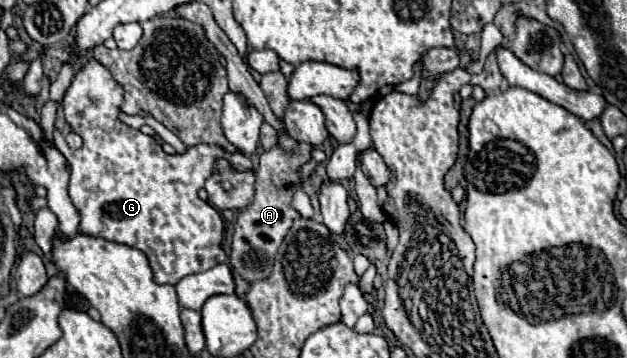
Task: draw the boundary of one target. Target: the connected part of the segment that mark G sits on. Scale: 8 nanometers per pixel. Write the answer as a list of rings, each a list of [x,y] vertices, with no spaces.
[[[90,57],[88,63],[72,77],[70,87],[62,97],[64,117],[74,133],[78,133],[84,145],[76,151],[62,149],[62,155],[68,159],[72,167],[68,193],[72,203],[78,207],[82,215],[80,231],[96,237],[106,237],[110,241],[118,241],[130,247],[136,247],[146,253],[150,267],[154,271],[154,279],[158,283],[176,285],[186,273],[200,273],[218,263],[224,263],[226,255],[222,251],[224,239],[224,223],[221,213],[208,202],[198,197],[198,191],[204,187],[206,179],[214,171],[214,161],[218,157],[226,157],[236,169],[252,169],[252,161],[242,153],[226,153],[216,145],[196,145],[186,153],[168,155],[154,141],[154,137],[144,135],[138,129],[122,123],[120,105],[124,101],[122,85],[112,77],[106,65],[98,59]]]

